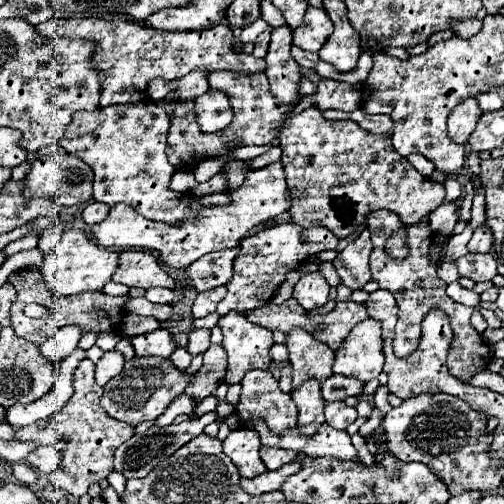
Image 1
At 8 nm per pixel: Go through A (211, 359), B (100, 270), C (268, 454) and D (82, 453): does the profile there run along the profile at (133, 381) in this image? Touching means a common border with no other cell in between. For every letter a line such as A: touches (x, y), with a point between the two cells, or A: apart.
A: touches (190, 382)
B: apart
C: apart
D: touches (108, 414)

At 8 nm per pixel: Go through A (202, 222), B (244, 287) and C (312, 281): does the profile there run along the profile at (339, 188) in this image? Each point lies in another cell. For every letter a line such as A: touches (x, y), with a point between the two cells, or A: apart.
A: touches (286, 184)
B: touches (317, 224)
C: apart

